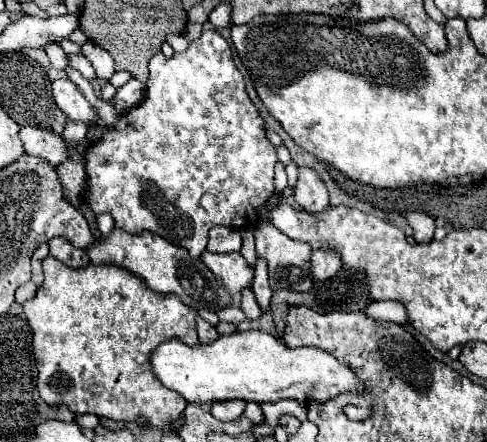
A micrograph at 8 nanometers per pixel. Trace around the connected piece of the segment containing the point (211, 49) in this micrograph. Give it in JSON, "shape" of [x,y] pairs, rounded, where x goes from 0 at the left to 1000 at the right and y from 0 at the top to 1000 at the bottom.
{"shape":[[[417,66],[413,84],[392,93],[384,115],[359,120],[355,129],[339,129],[335,120],[322,120],[306,138],[306,179],[300,188],[296,226],[279,242],[267,247],[244,265],[236,292],[228,290],[203,324],[187,328],[175,346],[175,391],[179,391],[179,459],[195,482],[228,482],[236,495],[236,509],[244,518],[257,518],[265,527],[290,527],[294,518],[331,532],[335,541],[380,559],[392,581],[413,586],[417,568],[425,563],[425,527],[433,514],[462,509],[462,514],[517,516],[530,502],[532,468],[565,437],[561,423],[561,378],[569,369],[569,342],[561,324],[548,314],[548,287],[540,265],[532,260],[532,247],[520,238],[503,206],[499,170],[483,152],[470,97],[441,70],[441,66]]]}

